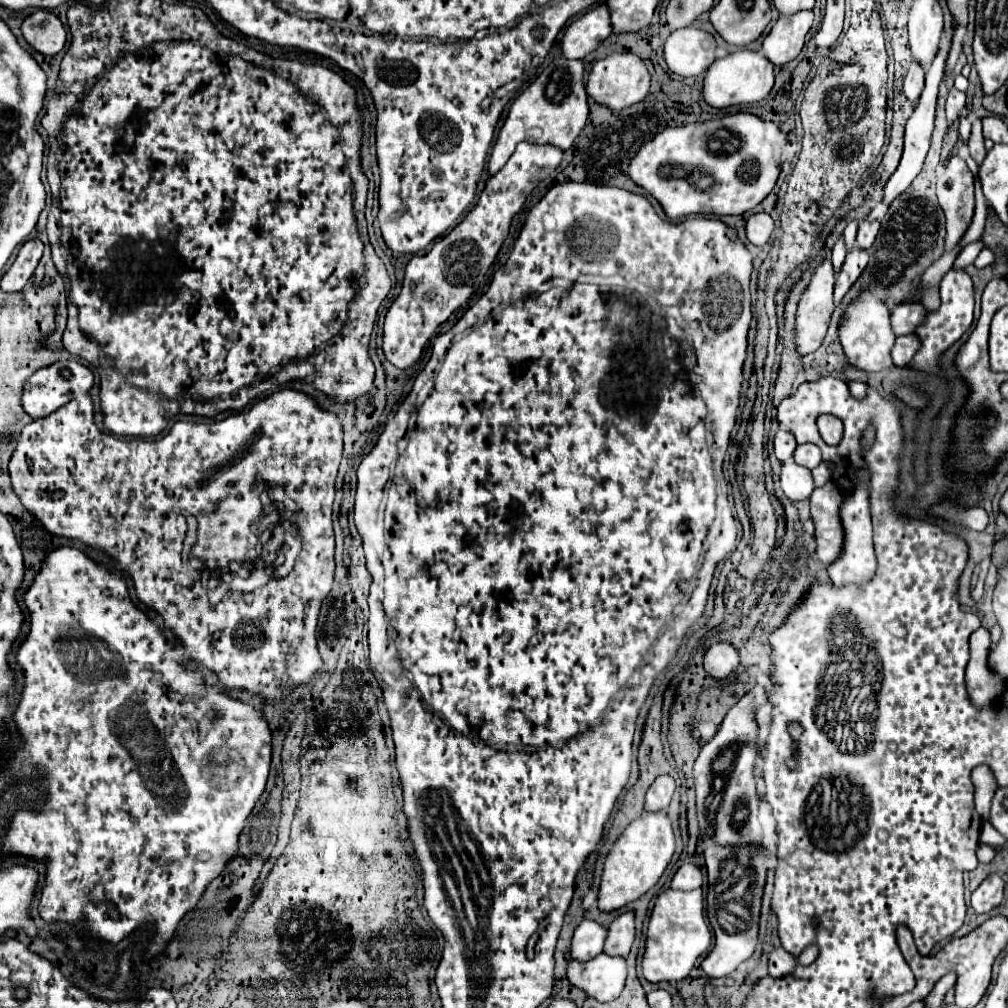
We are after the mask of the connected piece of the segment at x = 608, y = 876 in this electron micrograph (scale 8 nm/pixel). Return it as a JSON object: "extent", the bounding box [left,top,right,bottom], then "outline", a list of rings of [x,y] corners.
{"extent":[597,812,675,912],"outline":[[[665,812],[645,814],[635,822],[631,822],[617,838],[617,842],[613,844],[613,848],[605,858],[603,876],[599,884],[599,900],[597,900],[599,910],[613,912],[641,898],[647,890],[651,890],[659,882],[667,864],[671,862],[673,852],[675,852],[675,836],[673,836],[671,820]]]}

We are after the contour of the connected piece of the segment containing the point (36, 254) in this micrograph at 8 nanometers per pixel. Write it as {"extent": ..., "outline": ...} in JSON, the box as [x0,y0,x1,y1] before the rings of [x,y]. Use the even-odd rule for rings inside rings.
{"extent":[1,238,43,292],"outline":[[[33,238],[25,242],[11,264],[11,268],[3,274],[1,278],[1,288],[3,292],[19,292],[27,284],[27,280],[33,276],[39,260],[43,254],[43,242],[39,238]]]}

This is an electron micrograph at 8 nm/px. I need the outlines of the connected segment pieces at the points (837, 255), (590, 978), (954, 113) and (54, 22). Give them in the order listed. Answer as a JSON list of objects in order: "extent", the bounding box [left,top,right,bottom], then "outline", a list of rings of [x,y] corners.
[{"extent":[833,236,847,272],"outline":[[[841,236],[841,238],[835,242],[835,246],[833,246],[833,266],[835,266],[835,272],[839,272],[839,268],[843,266],[845,254],[847,254],[847,248],[845,248],[845,240],[843,240],[843,236]]]},{"extent":[567,954,625,1002],"outline":[[[599,954],[585,964],[571,962],[567,968],[567,980],[571,986],[583,990],[589,998],[595,998],[599,1002],[615,1000],[625,986],[625,976],[625,960],[607,954]]]},{"extent":[947,86,965,122],"outline":[[[955,86],[949,90],[949,96],[947,96],[947,120],[949,122],[955,122],[959,112],[963,110],[965,106],[965,92],[959,92]]]},{"extent":[21,10,67,56],"outline":[[[37,10],[37,12],[29,14],[23,20],[21,32],[23,32],[25,42],[33,50],[37,50],[45,56],[59,54],[67,42],[67,32],[65,32],[61,20],[47,10]]]}]

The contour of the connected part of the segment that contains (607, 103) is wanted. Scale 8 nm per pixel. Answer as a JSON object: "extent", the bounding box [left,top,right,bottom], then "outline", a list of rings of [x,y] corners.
{"extent":[585,54,649,112],"outline":[[[611,54],[593,64],[585,90],[587,90],[589,98],[593,98],[597,104],[601,104],[609,110],[621,112],[621,110],[645,100],[645,96],[649,92],[649,72],[647,72],[645,62],[635,54]]]}

